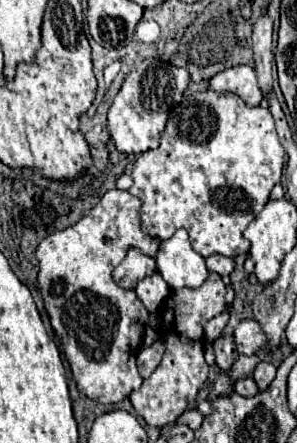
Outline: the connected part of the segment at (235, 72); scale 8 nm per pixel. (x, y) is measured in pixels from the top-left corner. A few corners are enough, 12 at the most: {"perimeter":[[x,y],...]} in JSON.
{"perimeter":[[237,65],[209,81],[215,91],[231,91],[249,107],[263,101],[251,65]]}

